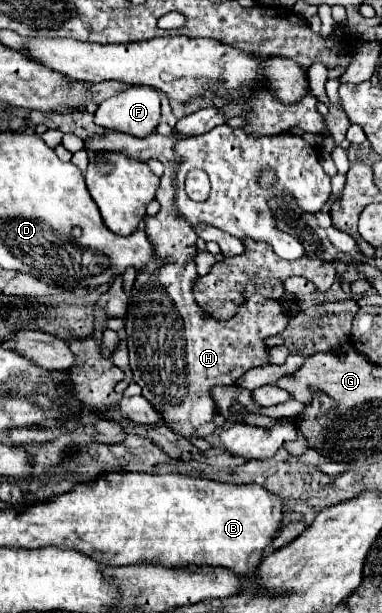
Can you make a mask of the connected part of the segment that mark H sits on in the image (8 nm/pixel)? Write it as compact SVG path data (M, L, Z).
M111 131L107 135L95 135L85 139L85 149L93 153L119 151L139 161L155 157L165 166L156 191L156 200L161 208L157 215L145 217L143 229L149 239L153 239L157 255L169 257L173 259L173 263L167 263L165 267L161 267L161 271L155 271L153 275L141 273L135 279L129 309L125 315L129 365L133 371L133 381L141 385L143 397L149 399L153 407L157 407L157 411L161 411L163 423L167 423L175 433L181 435L209 437L217 429L213 421L215 401L211 389L215 385L233 385L251 367L267 365L269 351L263 341L269 335L281 333L287 325L287 317L281 311L279 301L267 299L259 293L241 303L237 315L233 315L231 319L211 319L195 303L191 285L197 279L197 235L189 227L189 223L173 219L173 207L169 207L169 199L174 199L175 196L177 175L177 168L174 169L173 163L173 139L177 139L177 133L173 133L171 137L153 133L139 139L119 131Z

